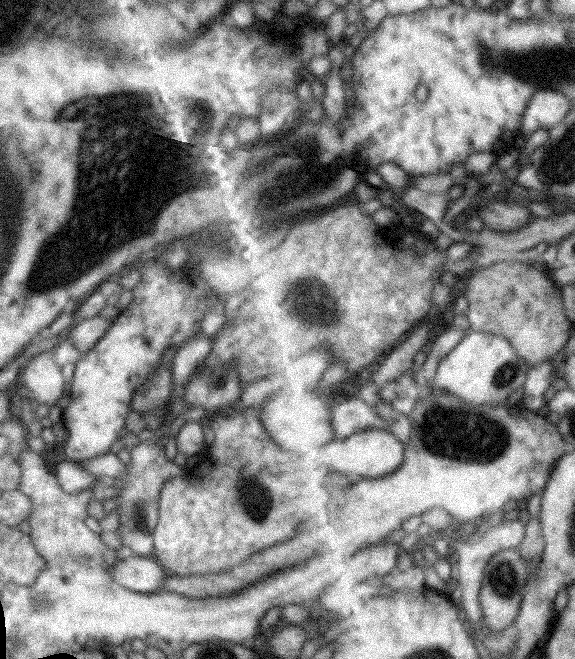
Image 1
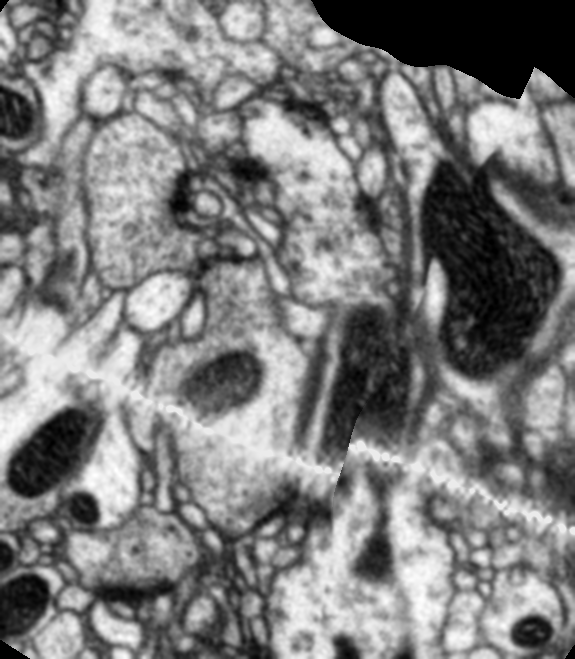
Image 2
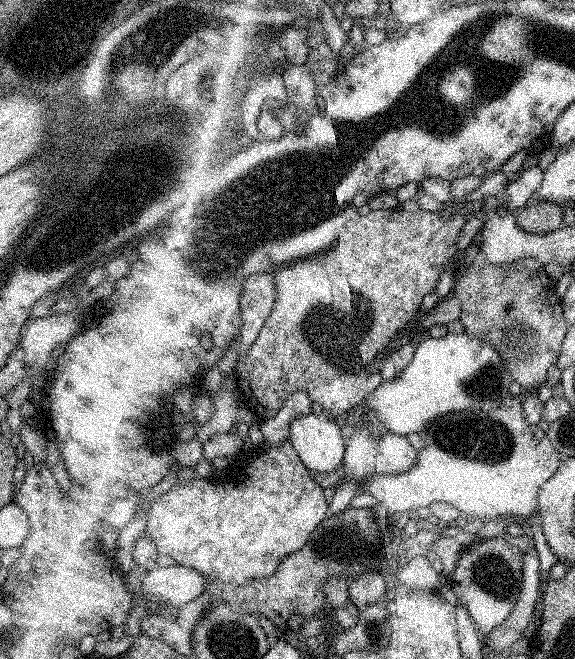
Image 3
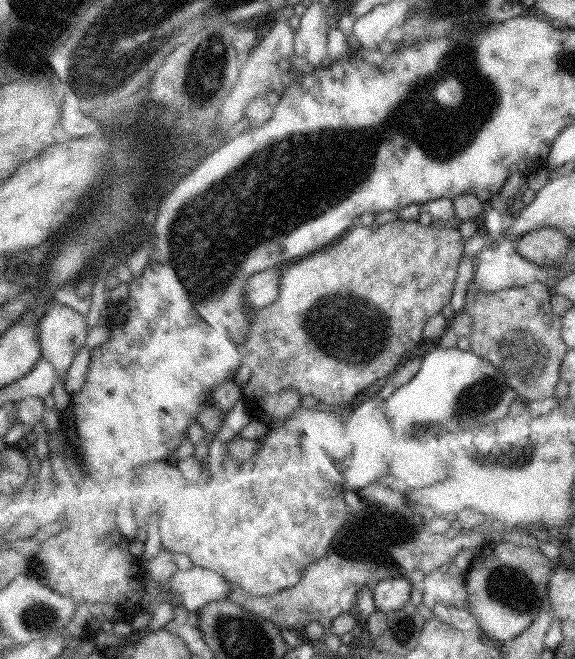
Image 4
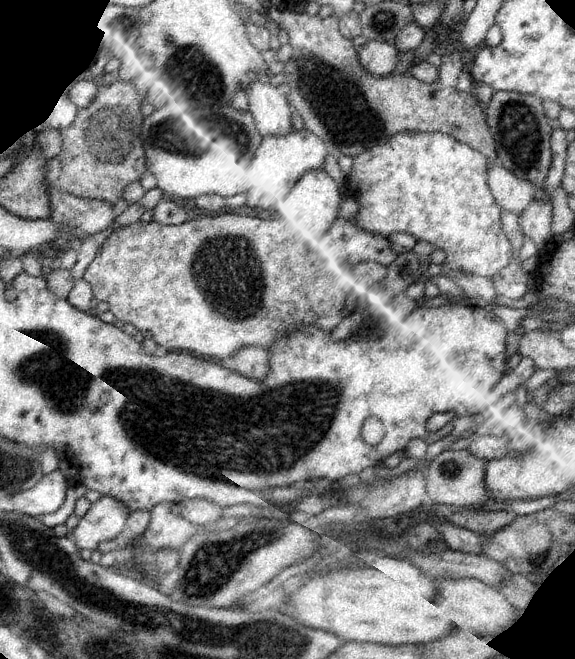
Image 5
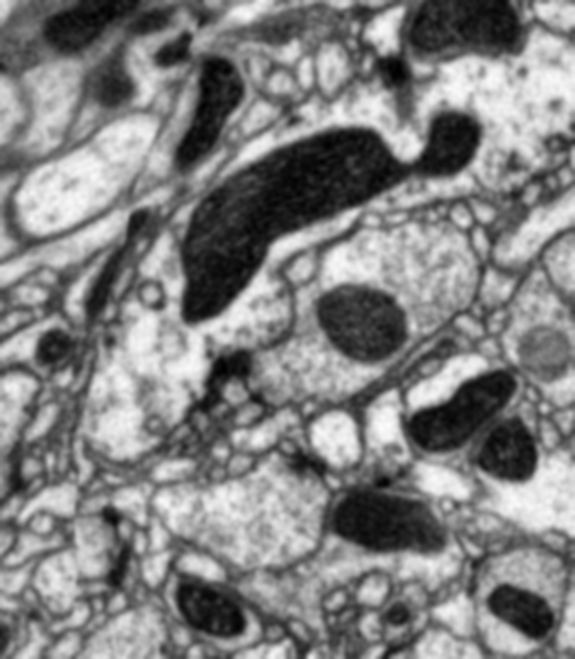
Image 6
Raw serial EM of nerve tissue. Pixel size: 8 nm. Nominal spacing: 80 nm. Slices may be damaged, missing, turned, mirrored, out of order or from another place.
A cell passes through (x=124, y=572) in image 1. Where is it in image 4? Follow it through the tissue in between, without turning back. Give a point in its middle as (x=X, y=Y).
(x=200, y=585)

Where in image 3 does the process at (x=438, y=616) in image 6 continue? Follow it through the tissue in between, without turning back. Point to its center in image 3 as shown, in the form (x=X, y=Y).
(x=419, y=574)

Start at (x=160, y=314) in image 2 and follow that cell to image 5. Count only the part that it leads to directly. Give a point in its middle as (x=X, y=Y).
(x=313, y=200)

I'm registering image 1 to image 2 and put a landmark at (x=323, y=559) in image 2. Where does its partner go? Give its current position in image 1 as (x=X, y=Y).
(x=385, y=151)

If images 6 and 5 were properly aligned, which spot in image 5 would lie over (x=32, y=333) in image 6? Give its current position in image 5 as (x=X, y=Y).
(x=463, y=497)

